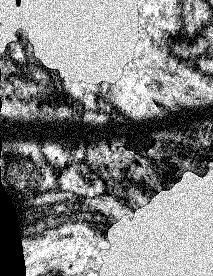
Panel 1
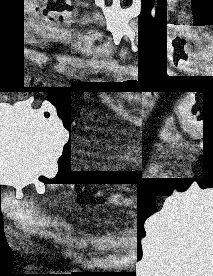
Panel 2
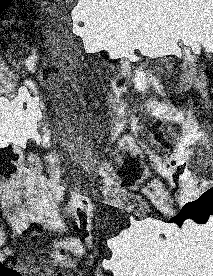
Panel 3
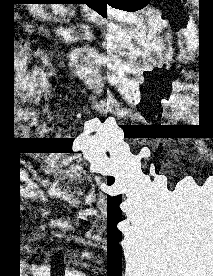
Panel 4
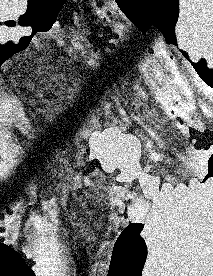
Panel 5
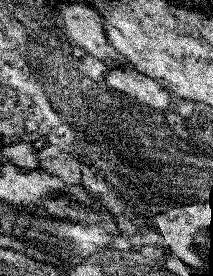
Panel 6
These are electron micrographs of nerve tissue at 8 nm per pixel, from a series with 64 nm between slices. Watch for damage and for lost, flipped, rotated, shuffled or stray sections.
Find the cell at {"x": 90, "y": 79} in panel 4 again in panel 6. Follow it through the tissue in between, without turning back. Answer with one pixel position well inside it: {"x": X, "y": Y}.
{"x": 82, "y": 20}

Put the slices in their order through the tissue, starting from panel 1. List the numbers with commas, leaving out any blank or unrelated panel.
1, 4, 5, 2, 3, 6

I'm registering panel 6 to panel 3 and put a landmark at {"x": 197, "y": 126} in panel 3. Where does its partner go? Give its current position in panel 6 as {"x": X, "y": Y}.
{"x": 34, "y": 237}

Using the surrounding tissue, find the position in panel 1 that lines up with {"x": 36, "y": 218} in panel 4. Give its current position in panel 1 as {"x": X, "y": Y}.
{"x": 34, "y": 187}

